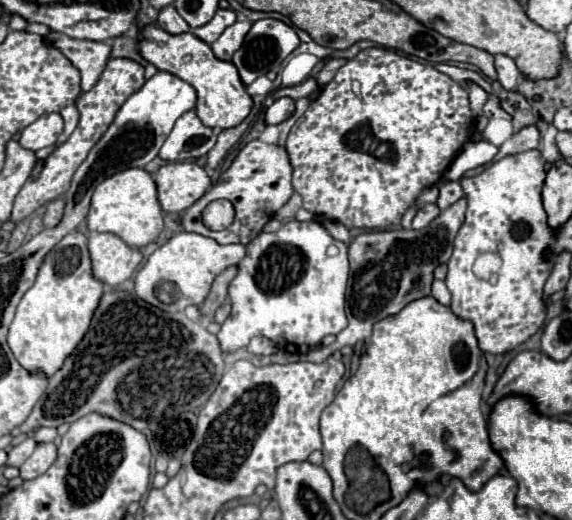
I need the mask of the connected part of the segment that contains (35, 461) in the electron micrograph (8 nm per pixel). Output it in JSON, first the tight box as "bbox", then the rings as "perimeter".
{"bbox":[20,443,56,481],"perimeter":[[[40,443],[36,447],[36,451],[20,467],[20,477],[24,481],[36,479],[38,475],[48,471],[48,467],[54,463],[54,459],[56,459],[56,445],[54,443]]]}

